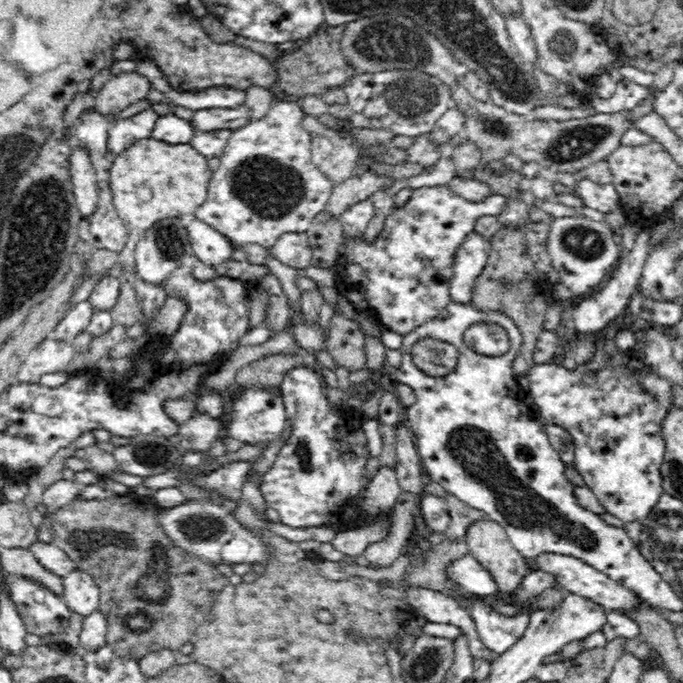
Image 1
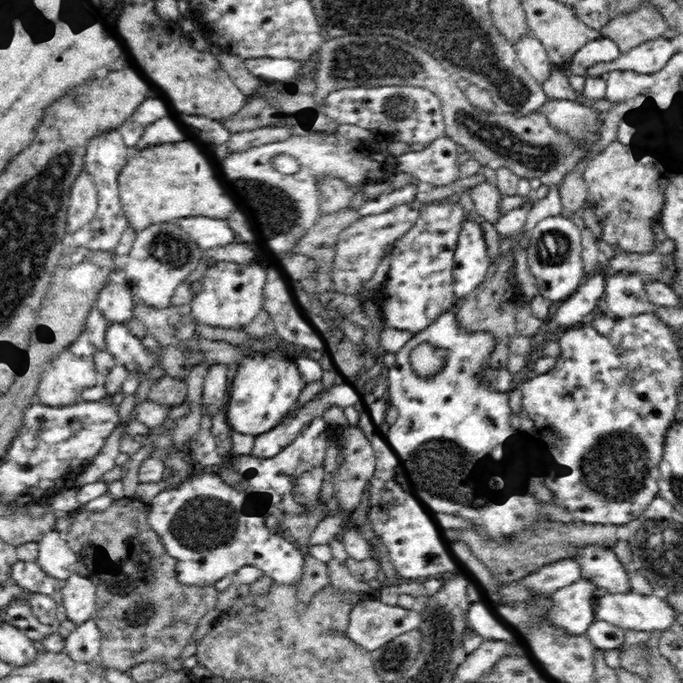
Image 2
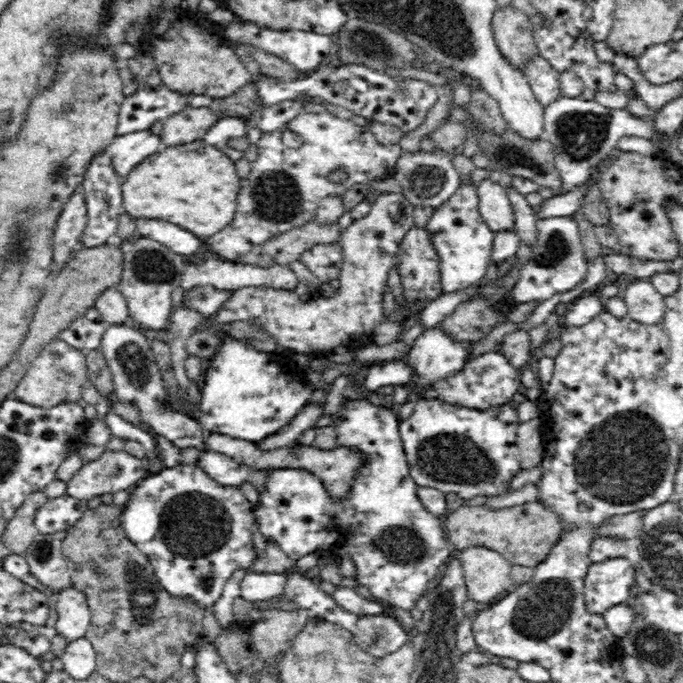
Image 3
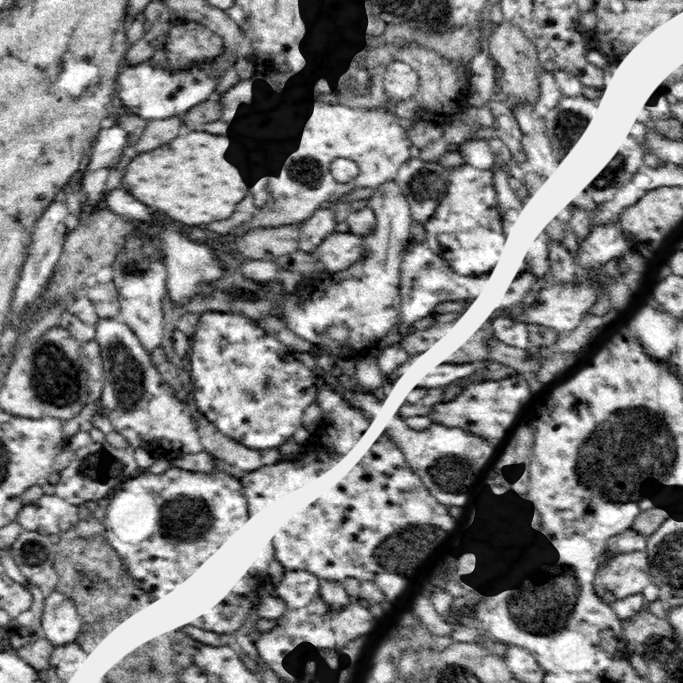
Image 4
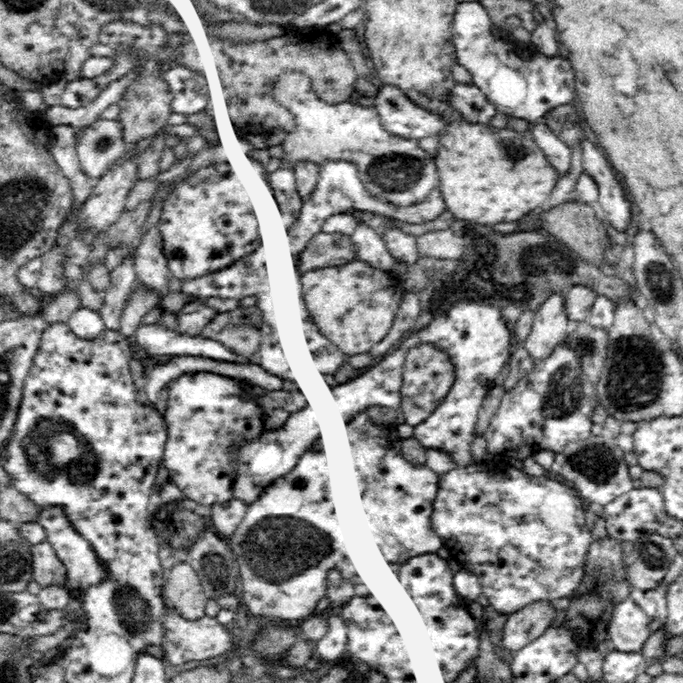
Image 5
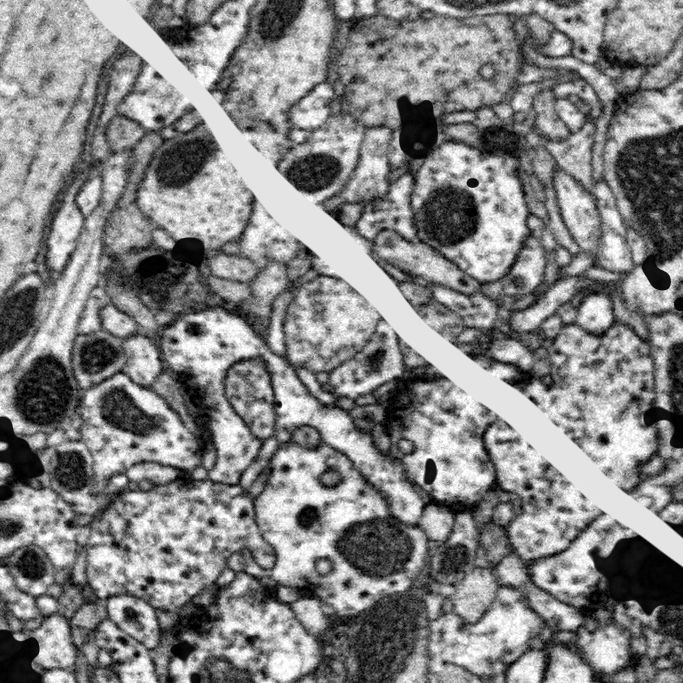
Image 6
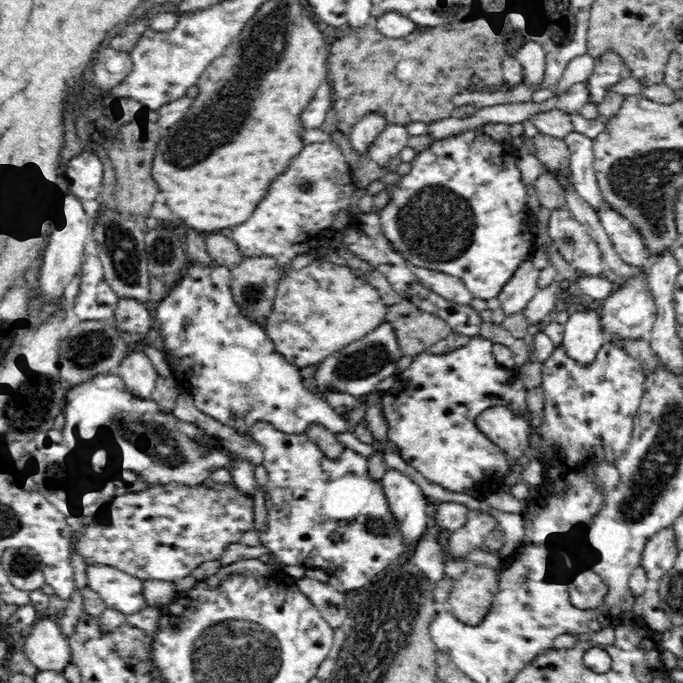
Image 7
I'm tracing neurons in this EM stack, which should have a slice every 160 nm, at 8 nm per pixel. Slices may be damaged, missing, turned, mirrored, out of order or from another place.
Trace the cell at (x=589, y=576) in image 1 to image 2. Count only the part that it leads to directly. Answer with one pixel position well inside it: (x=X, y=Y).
(x=634, y=612)

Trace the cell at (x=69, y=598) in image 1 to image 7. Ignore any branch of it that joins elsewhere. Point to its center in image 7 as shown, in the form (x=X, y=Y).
(x=47, y=647)

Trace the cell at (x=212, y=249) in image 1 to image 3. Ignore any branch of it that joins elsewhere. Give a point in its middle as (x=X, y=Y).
(x=181, y=242)

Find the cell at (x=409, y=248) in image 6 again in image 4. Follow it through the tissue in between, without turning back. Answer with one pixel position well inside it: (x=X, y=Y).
(x=340, y=251)

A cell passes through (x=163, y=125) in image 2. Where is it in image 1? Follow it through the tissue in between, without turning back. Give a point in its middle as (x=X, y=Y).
(x=171, y=129)

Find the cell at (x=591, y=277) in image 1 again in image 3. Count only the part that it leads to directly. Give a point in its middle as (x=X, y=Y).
(x=557, y=263)

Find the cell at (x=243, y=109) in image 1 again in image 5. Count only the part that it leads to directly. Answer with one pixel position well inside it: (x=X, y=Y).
(x=557, y=154)

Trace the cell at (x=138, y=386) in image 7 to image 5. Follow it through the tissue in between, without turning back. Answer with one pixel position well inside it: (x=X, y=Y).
(x=548, y=330)

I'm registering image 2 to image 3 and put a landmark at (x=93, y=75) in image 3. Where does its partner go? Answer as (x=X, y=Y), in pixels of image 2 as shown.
(x=103, y=67)

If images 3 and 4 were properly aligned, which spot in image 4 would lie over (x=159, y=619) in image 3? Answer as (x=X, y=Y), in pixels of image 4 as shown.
(x=180, y=634)

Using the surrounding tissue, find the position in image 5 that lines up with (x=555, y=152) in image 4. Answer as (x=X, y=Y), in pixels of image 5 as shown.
(x=116, y=159)

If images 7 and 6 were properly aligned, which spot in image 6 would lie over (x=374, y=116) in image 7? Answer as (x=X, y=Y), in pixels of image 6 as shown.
(x=385, y=105)

